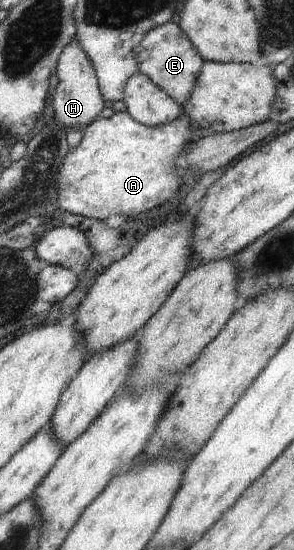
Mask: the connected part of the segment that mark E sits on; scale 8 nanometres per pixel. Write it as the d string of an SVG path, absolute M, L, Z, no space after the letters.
M168 22L156 26L138 46L136 55L140 71L144 75L149 76L154 83L169 92L182 106L190 101L197 87L198 77L202 73L202 66L205 65L205 59L178 24Z

